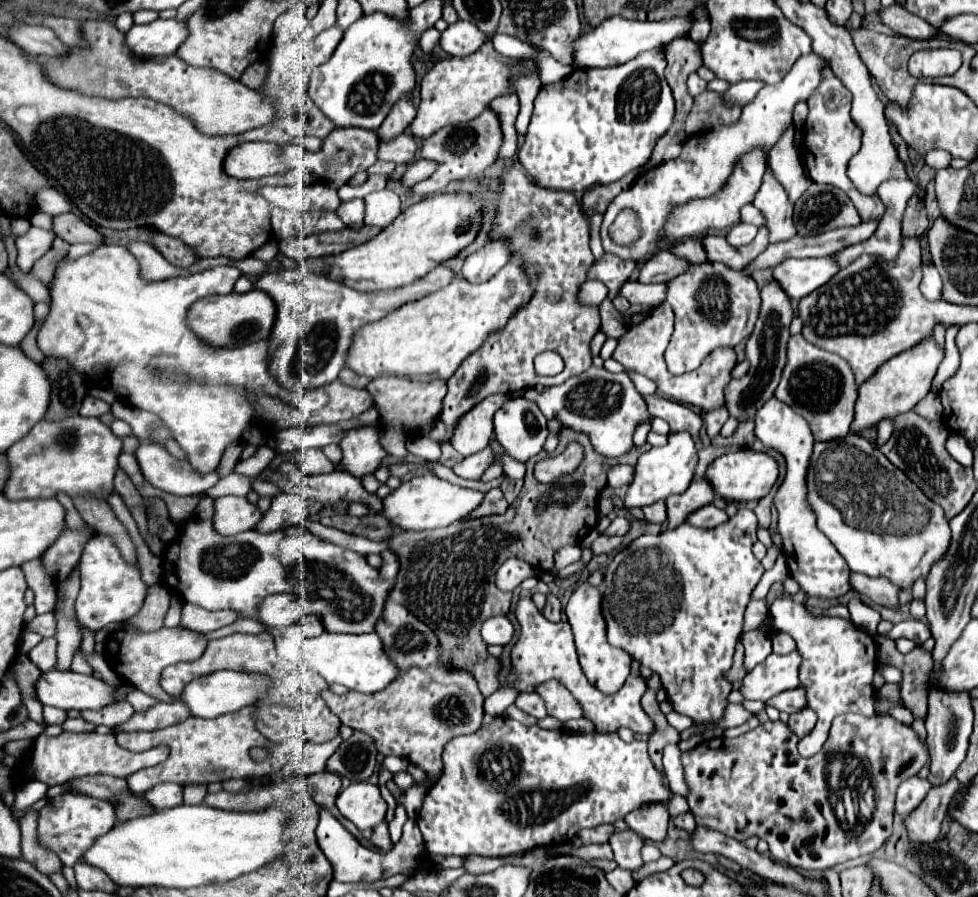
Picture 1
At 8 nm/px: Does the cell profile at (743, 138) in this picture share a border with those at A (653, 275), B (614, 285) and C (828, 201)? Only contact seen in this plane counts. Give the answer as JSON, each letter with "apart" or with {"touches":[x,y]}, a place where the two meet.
{"A":{"touches":[652,255]},"B":{"touches":[622,258]},"C":"apart"}

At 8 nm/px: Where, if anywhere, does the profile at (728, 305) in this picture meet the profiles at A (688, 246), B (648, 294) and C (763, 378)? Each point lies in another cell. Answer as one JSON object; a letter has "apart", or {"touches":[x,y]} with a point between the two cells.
{"A":{"touches":[698,262]},"B":{"touches":[665,292]},"C":{"touches":[757,314]}}

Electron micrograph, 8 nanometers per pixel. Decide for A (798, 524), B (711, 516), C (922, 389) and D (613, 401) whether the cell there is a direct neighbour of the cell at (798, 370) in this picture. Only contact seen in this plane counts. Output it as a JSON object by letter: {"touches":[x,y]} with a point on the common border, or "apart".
{"A":{"touches":[799,415]},"B":"apart","C":{"touches":[854,408]},"D":"apart"}

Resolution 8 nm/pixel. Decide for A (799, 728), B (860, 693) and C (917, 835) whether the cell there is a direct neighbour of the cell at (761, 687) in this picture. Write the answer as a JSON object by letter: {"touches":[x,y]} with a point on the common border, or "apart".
{"A":"apart","B":{"touches":[799,666]},"C":"apart"}

